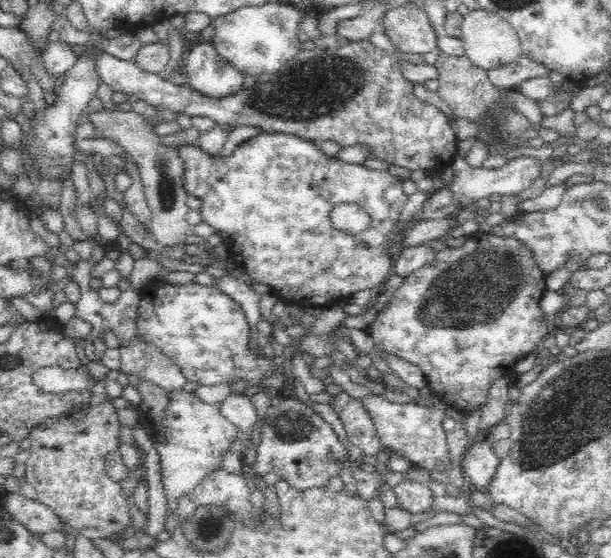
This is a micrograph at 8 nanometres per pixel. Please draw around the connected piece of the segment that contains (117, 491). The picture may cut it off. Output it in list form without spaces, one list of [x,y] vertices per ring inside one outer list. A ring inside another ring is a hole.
[[[111,398],[93,406],[85,414],[70,419],[60,418],[51,426],[31,429],[30,448],[22,481],[36,489],[36,501],[49,507],[59,519],[64,520],[79,535],[88,539],[102,539],[112,534],[122,533],[132,517],[119,483],[107,476],[106,454],[119,451],[120,422],[110,403]]]

